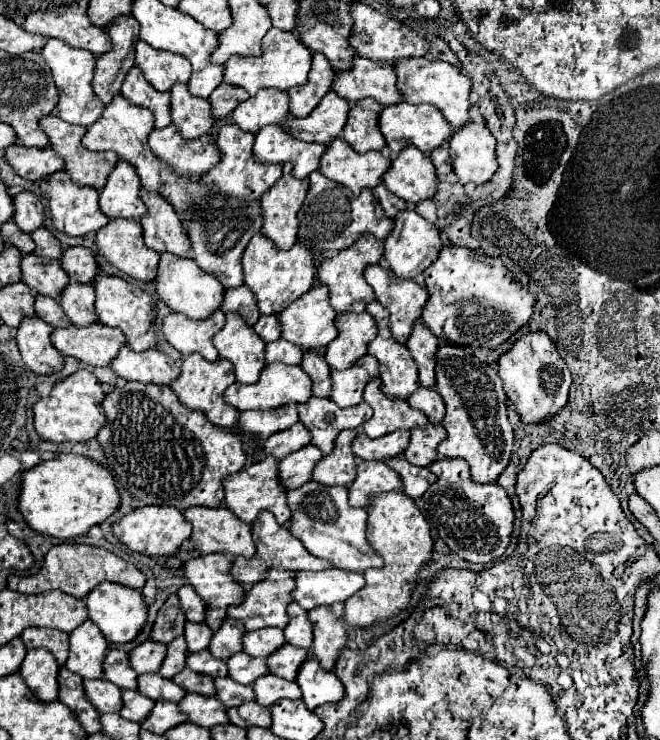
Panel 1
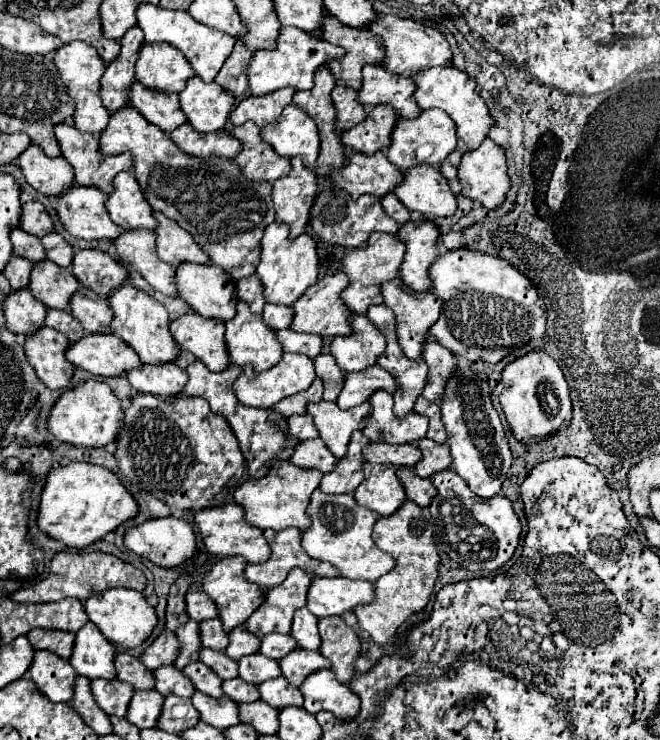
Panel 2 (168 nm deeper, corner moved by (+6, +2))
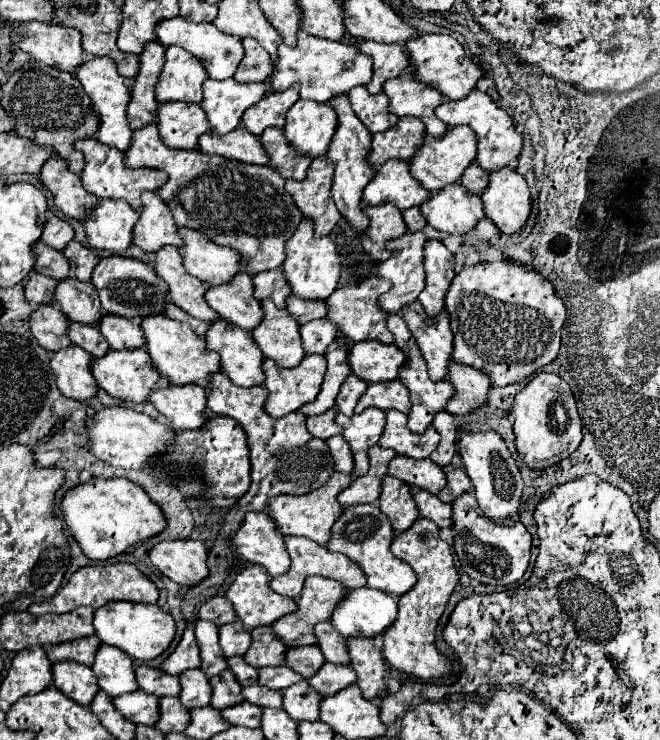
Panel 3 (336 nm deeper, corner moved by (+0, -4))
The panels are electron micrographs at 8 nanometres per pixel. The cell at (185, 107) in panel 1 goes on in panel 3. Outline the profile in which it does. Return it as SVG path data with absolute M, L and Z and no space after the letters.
M207 79L203 83L201 107L211 123L211 131L215 131L217 135L233 131L239 125L243 111L257 103L265 91L265 83L247 85L237 83L235 79Z

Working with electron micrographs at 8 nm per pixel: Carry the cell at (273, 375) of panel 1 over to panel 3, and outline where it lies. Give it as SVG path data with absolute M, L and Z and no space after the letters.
M305 355L303 361L297 367L291 369L281 369L275 367L269 359L263 361L263 373L265 373L265 389L269 391L269 397L265 401L265 413L271 417L283 417L291 411L297 411L301 405L313 401L321 389L321 381L325 375L325 357L323 355Z

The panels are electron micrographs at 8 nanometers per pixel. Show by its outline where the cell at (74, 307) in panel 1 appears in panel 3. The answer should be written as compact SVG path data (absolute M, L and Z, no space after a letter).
M107 313L99 319L99 323L95 323L95 327L99 327L101 335L107 339L111 349L119 351L119 349L143 347L143 331L139 323L133 319Z

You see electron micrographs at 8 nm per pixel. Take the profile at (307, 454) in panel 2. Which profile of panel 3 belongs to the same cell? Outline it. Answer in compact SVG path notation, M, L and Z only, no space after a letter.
M343 435L329 437L327 447L333 457L333 469L339 473L353 473L353 455L351 455L351 449L349 449L347 441L343 439Z

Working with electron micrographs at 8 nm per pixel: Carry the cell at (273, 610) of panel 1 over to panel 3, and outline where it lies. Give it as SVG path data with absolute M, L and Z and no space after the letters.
M307 577L303 591L299 595L297 601L297 611L277 619L271 629L277 635L277 639L281 639L287 647L299 647L299 645L313 645L315 643L315 633L313 633L313 625L319 621L327 621L331 617L331 611L335 609L335 603L339 603L339 599L343 599L345 595L345 587L341 583L335 583L335 579L327 579L327 577Z

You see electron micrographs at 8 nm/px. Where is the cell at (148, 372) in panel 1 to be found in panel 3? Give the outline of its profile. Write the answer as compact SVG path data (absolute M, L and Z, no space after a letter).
M169 385L167 389L155 389L149 395L151 405L163 413L175 429L199 429L207 421L205 389L189 385Z

